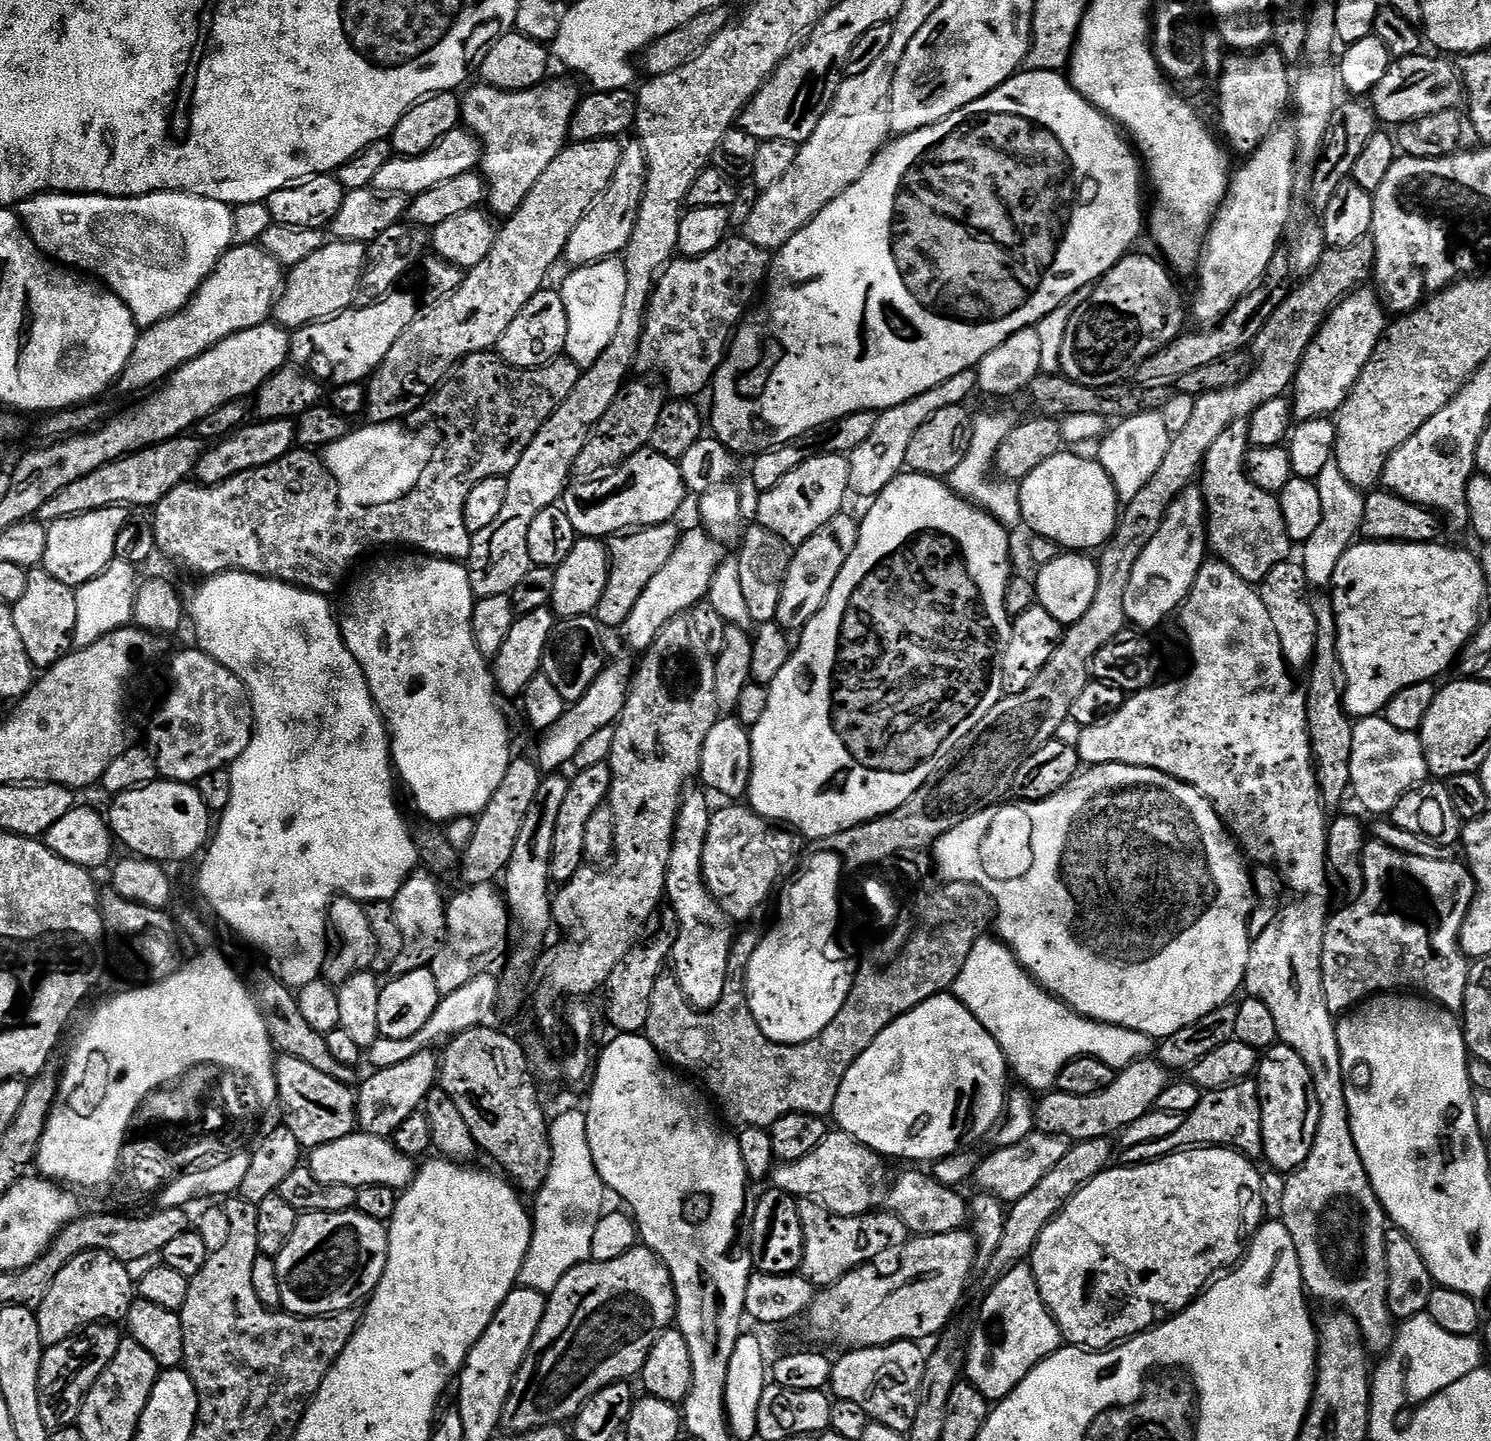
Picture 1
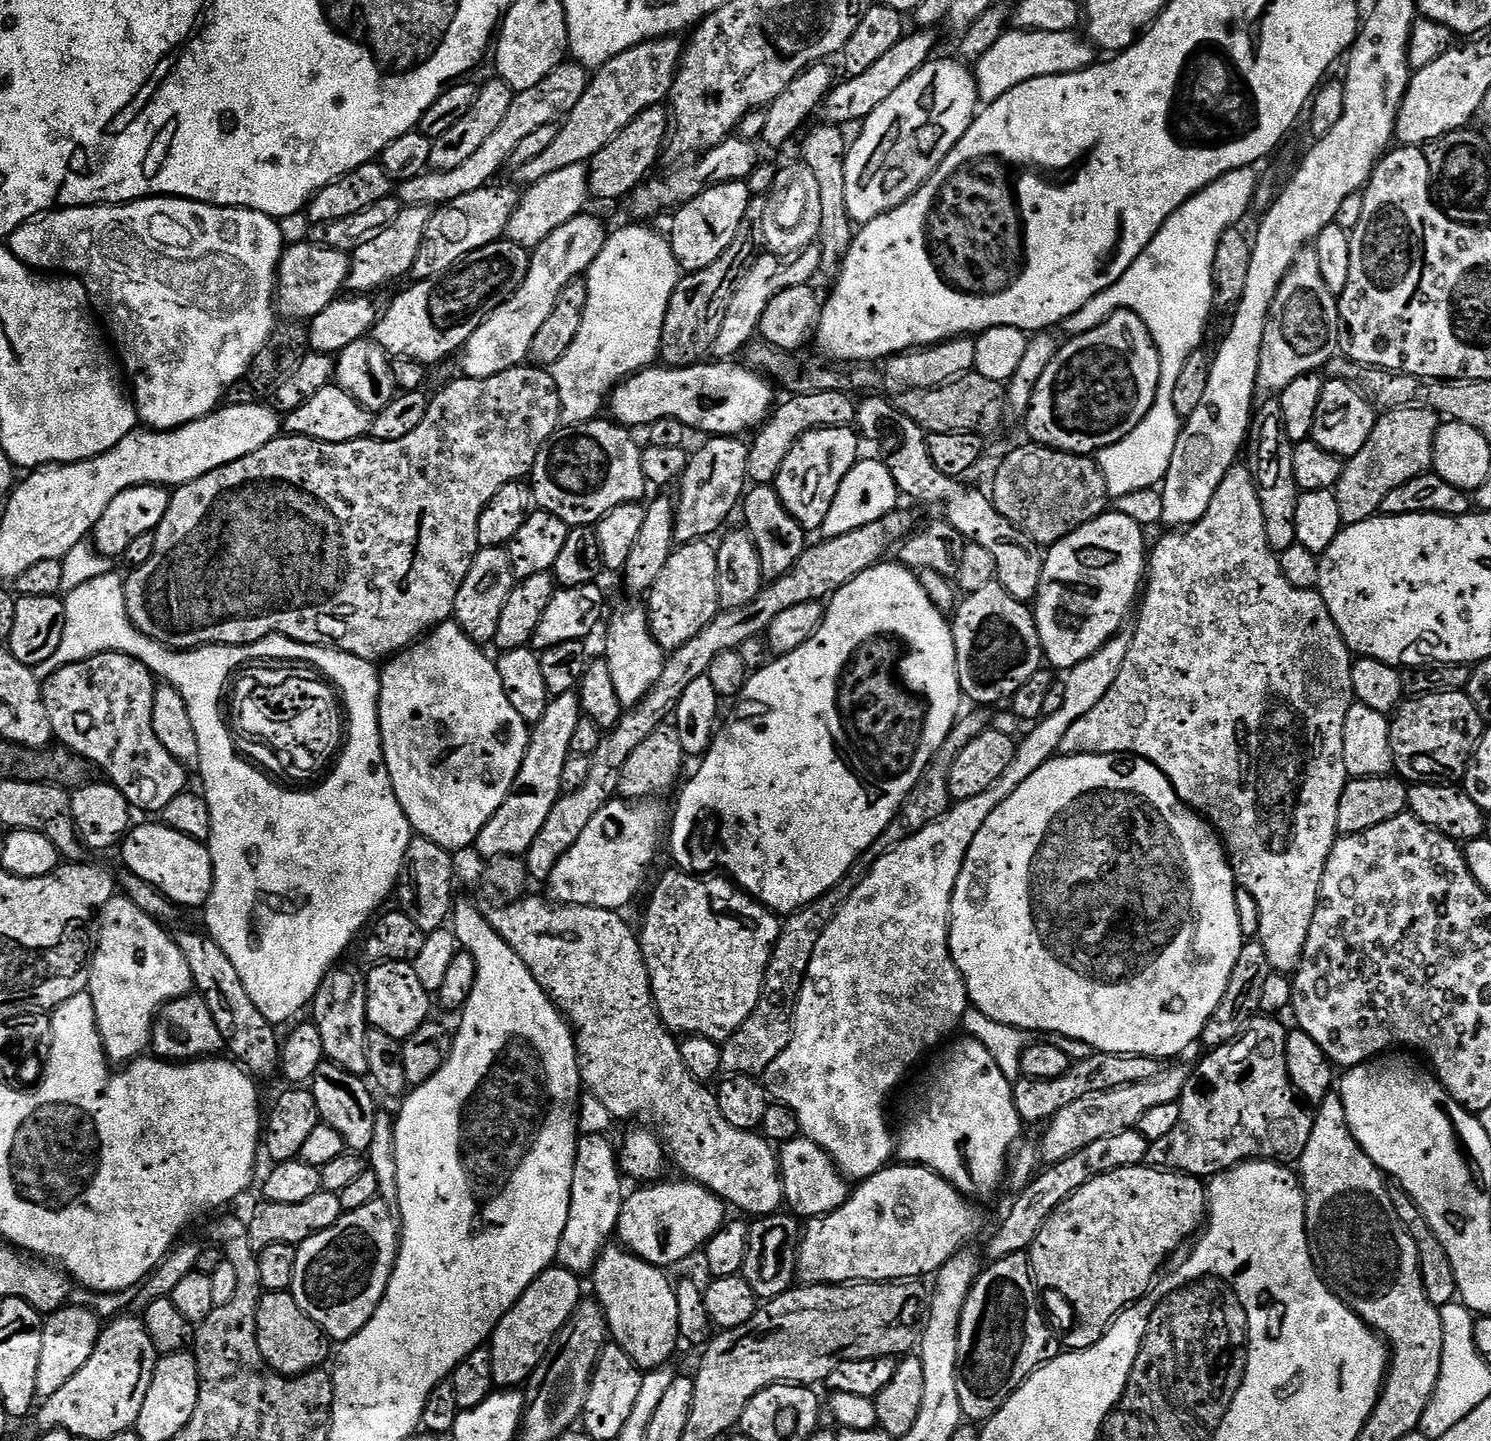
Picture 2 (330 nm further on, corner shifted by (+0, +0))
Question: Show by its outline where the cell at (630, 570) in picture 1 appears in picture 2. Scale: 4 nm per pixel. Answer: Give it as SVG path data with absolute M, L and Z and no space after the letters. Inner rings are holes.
M714 436L705 441L697 452L689 455L686 470L678 481L680 496L675 497L677 545L715 537L731 518L732 511L735 508L737 511L749 483L748 444L740 436Z

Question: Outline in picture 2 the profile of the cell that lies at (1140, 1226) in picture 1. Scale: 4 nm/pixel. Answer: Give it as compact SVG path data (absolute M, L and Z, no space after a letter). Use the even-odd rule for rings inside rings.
M1151 1166L1119 1168L1096 1176L1056 1207L1046 1218L1042 1230L1038 1230L1030 1249L1030 1259L1037 1285L1064 1296L1065 1302L1080 1319L1080 1325L1073 1330L1072 1336L1065 1338L1063 1347L1079 1350L1099 1342L1125 1308L1131 1308L1148 1295L1157 1279L1156 1271L1164 1264L1164 1256L1170 1255L1180 1240L1186 1239L1196 1227L1199 1229L1205 1220L1205 1181L1199 1176L1185 1176L1183 1172L1169 1172Z

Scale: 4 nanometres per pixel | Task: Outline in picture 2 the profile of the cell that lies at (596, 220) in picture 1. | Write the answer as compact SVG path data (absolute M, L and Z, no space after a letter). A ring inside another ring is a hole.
M578 215L566 222L566 226L558 226L554 234L531 249L532 261L522 286L518 286L516 293L505 304L498 306L498 310L494 310L494 314L490 314L490 318L486 318L486 322L474 330L474 334L470 334L463 346L459 359L467 379L490 378L494 374L521 367L529 359L528 351L534 337L546 318L550 318L564 287L573 280L581 279L602 250L606 227L598 217L588 215Z

